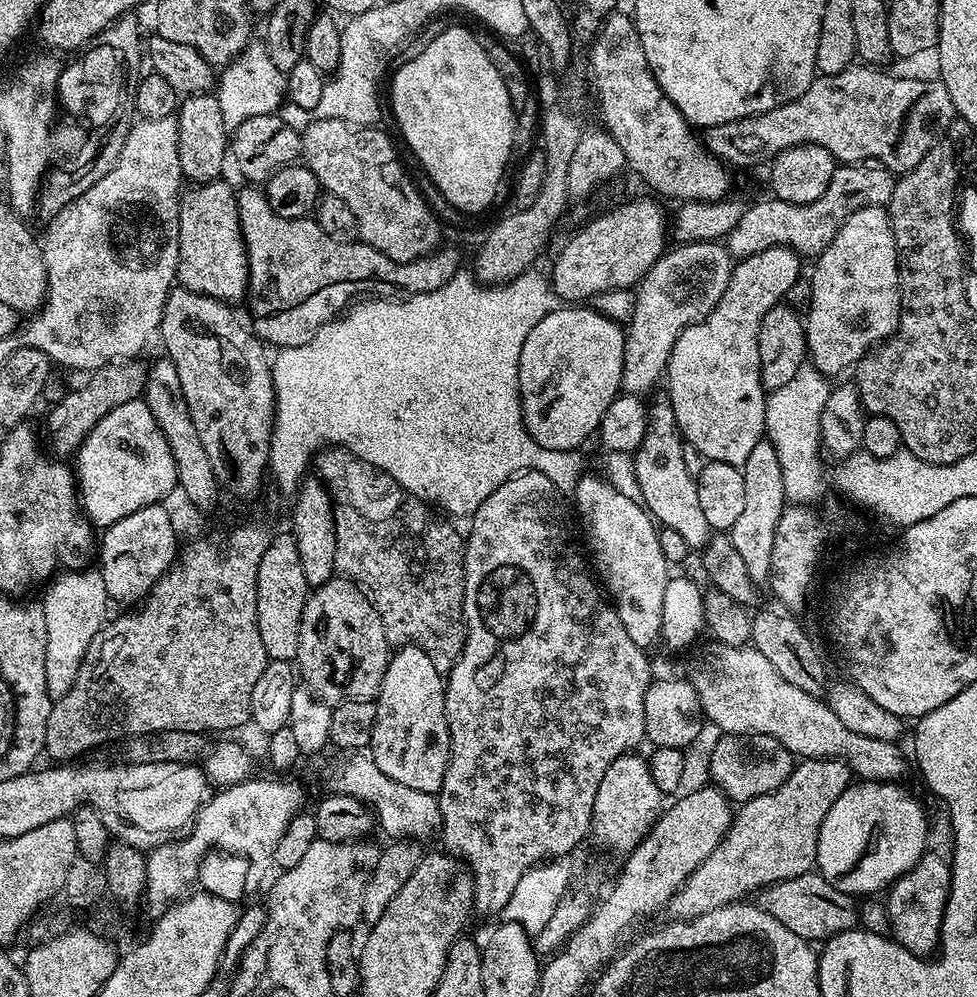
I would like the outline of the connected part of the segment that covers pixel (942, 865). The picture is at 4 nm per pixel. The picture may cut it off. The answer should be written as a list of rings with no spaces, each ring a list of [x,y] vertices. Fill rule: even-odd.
[[[925,851],[916,865],[892,881],[886,892],[886,905],[892,924],[891,939],[910,950],[910,954],[925,958],[931,957],[937,951],[944,907],[952,881],[949,861],[945,857],[943,860],[938,853],[932,851]]]

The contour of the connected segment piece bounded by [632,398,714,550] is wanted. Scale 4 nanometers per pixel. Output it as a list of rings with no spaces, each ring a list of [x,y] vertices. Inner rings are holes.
[[[664,398],[654,401],[650,404],[648,429],[632,456],[633,474],[638,478],[645,499],[643,507],[650,513],[651,519],[657,525],[678,530],[678,534],[686,538],[689,549],[704,550],[714,535],[714,529],[710,522],[706,522],[706,514],[702,514],[696,478],[686,470],[682,458],[684,444],[671,403]]]

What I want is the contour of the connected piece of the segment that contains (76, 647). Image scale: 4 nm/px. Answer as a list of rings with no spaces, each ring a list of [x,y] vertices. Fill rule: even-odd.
[[[61,571],[47,585],[48,593],[42,597],[46,618],[46,688],[54,698],[64,696],[66,690],[74,686],[74,678],[82,666],[86,650],[109,615],[110,597],[106,582],[102,582],[99,571],[88,571]]]

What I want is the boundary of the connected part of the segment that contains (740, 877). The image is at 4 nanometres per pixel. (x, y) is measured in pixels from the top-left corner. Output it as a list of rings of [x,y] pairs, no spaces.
[[[804,758],[793,767],[790,778],[786,778],[786,782],[782,782],[780,788],[775,788],[770,794],[758,794],[758,798],[750,798],[745,804],[739,805],[735,809],[728,832],[722,838],[722,842],[714,846],[710,858],[703,860],[688,875],[683,886],[669,898],[666,905],[666,912],[672,915],[669,917],[673,921],[692,920],[715,908],[743,901],[774,882],[798,878],[798,874],[813,871],[816,868],[818,830],[822,826],[822,818],[853,780],[852,769],[842,760]]]

